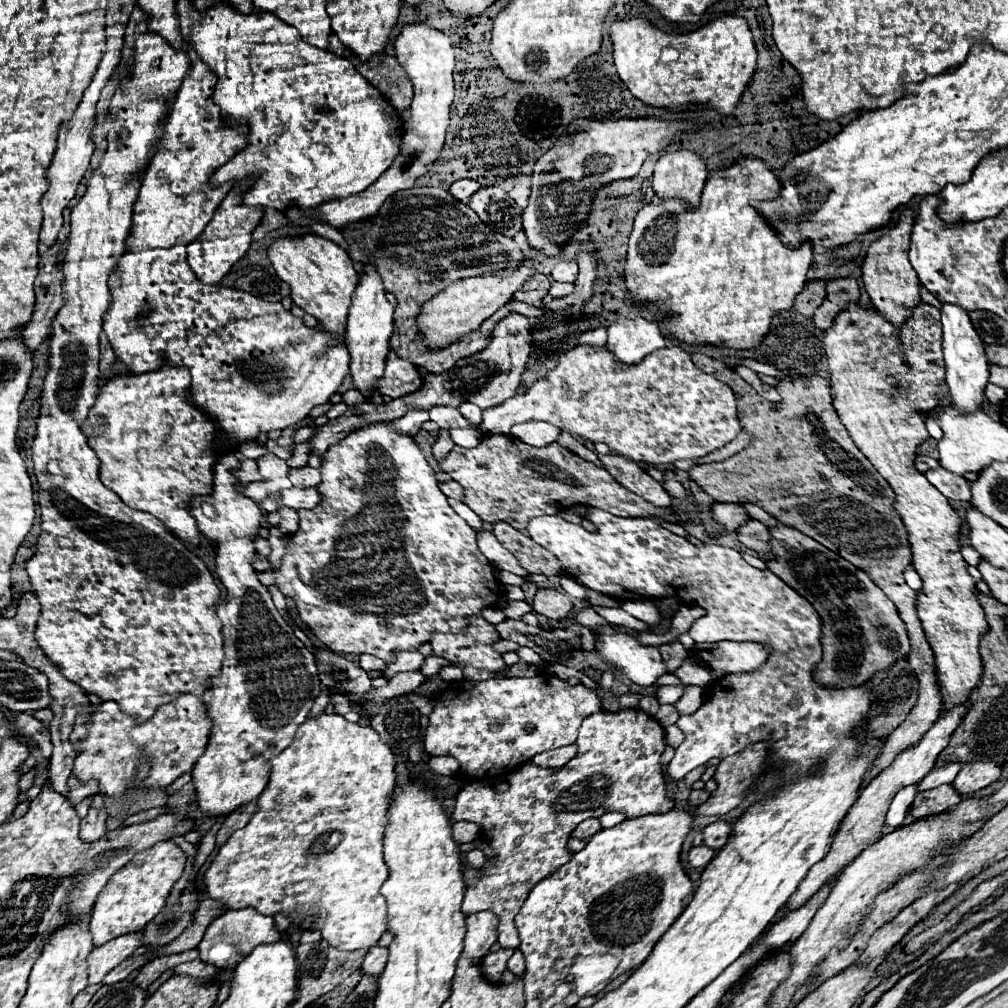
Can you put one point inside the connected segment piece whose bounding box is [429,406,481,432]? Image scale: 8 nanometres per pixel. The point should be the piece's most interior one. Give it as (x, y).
(446, 417)

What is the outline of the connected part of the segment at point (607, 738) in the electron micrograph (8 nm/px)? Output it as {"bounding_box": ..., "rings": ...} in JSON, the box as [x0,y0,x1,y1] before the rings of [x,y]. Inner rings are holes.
{"bounding_box":[453,708,675,948],"rings":[[[625,708],[619,712],[597,712],[583,720],[577,736],[577,754],[565,766],[557,770],[549,770],[539,778],[533,778],[533,766],[523,764],[517,772],[509,776],[509,790],[507,792],[493,792],[485,782],[471,782],[467,784],[455,800],[453,820],[469,820],[479,824],[481,836],[493,850],[491,858],[485,858],[483,866],[477,870],[481,876],[477,878],[475,886],[465,888],[463,898],[463,914],[473,914],[481,910],[489,910],[499,918],[497,926],[497,942],[503,948],[517,948],[519,936],[513,924],[515,912],[519,912],[527,892],[547,874],[555,872],[561,864],[571,858],[571,852],[565,848],[571,830],[593,816],[601,816],[603,812],[623,812],[629,818],[637,818],[643,814],[665,814],[675,806],[675,800],[667,796],[667,782],[663,776],[661,754],[665,750],[665,730],[661,724],[645,714],[639,708]]]}

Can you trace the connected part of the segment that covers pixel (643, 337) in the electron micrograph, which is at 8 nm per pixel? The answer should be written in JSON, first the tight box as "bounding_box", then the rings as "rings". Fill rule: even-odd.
{"bounding_box":[607,316,667,364],"rings":[[[621,316],[607,328],[607,332],[607,348],[611,348],[615,358],[623,360],[625,364],[639,362],[643,356],[667,346],[659,322],[649,322],[647,318],[631,320],[627,316]]]}

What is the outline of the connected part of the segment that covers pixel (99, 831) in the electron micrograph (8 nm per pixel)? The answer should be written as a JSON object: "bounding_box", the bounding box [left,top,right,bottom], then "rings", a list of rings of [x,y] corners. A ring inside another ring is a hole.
{"bounding_box":[79,810,107,842],"rings":[[[89,810],[89,814],[81,820],[81,832],[79,832],[79,838],[83,842],[93,842],[93,840],[99,840],[105,836],[107,832],[107,814],[105,810]]]}

